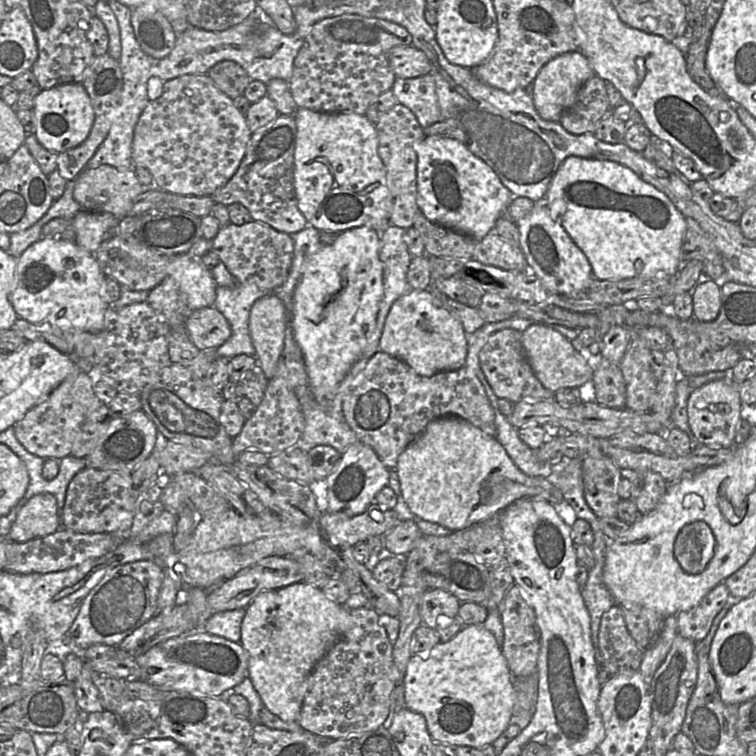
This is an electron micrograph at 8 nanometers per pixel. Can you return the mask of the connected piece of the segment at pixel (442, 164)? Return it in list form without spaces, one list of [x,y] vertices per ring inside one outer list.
[[[443,135],[425,136],[415,143],[417,203],[432,222],[481,241],[494,230],[497,219],[512,201],[511,192],[494,170],[462,142]]]

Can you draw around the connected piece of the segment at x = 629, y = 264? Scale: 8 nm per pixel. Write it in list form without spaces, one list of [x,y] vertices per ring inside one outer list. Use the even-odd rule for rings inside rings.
[[[567,157],[546,193],[551,217],[562,224],[588,258],[593,276],[600,280],[673,276],[681,267],[686,218],[669,197],[643,181],[630,168],[609,160]]]

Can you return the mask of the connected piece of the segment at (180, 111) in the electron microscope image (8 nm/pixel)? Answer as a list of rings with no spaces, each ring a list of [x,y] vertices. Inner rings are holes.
[[[189,74],[168,80],[162,94],[149,101],[134,129],[132,161],[134,167],[150,171],[155,186],[183,196],[211,196],[236,173],[251,138],[246,116],[238,111],[233,100],[224,94],[208,74]]]

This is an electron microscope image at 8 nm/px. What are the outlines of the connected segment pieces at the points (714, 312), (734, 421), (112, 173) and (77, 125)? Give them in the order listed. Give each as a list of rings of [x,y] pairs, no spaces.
[[[704,277],[693,288],[693,318],[702,322],[710,322],[717,318],[721,307],[720,283],[721,281]]]
[[[731,375],[729,381],[715,380],[702,385],[692,391],[687,403],[688,424],[696,439],[709,447],[730,447],[734,444],[737,425],[741,419],[741,401],[736,389],[732,386]]]
[[[100,165],[92,169],[84,169],[75,179],[74,199],[80,204],[81,210],[106,212],[118,218],[128,215],[135,199],[154,186],[142,185],[133,169],[119,171],[110,165]]]
[[[67,83],[43,89],[32,109],[38,141],[49,151],[61,153],[80,145],[89,135],[95,113],[91,99],[82,83]]]

